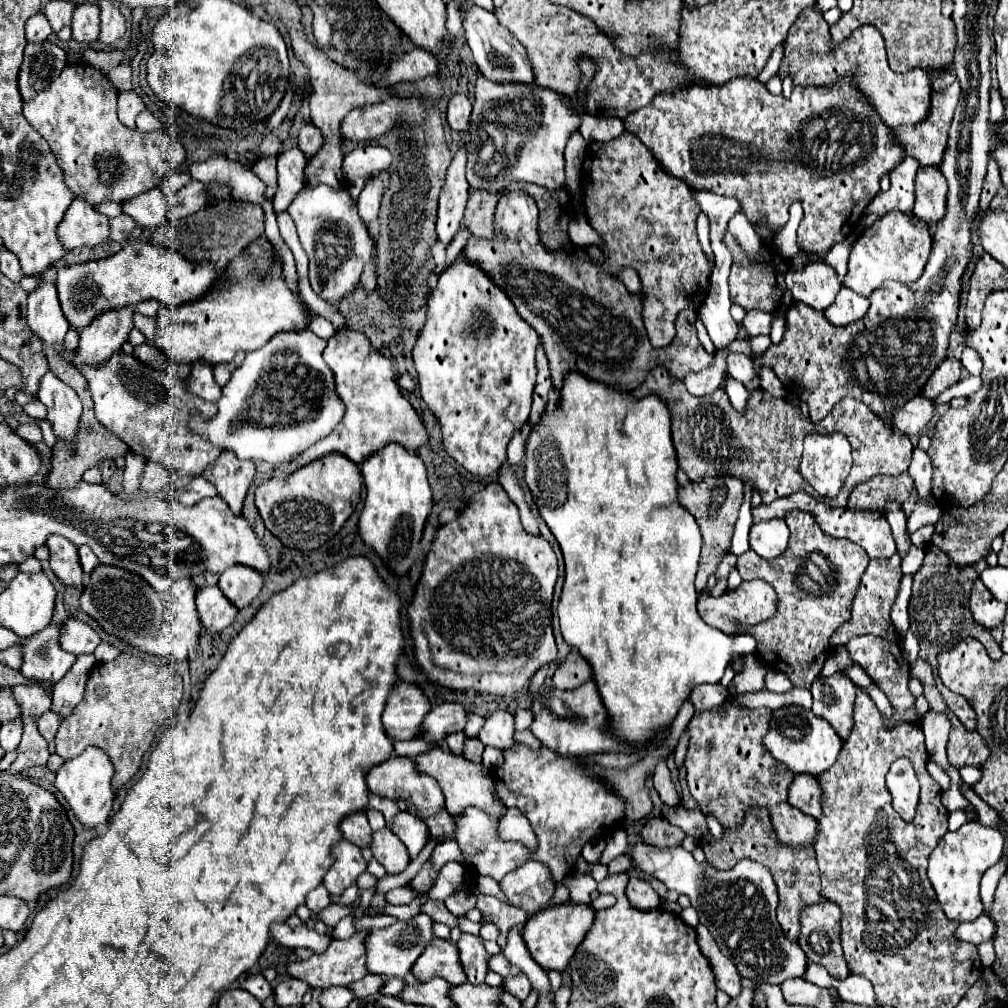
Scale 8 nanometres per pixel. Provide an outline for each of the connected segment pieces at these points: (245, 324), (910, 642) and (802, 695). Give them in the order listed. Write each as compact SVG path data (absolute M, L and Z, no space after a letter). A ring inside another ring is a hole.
M266 237L254 241L236 261L226 267L226 273L206 297L188 303L176 311L158 309L154 347L162 349L174 367L204 361L210 367L230 363L238 351L256 351L278 331L306 329L308 307L294 295L284 281L282 263Z
M908 630L903 638L903 650L901 650L903 657L912 664L918 658L919 650L916 637L911 630Z
M796 687L796 689L792 689L792 691L786 693L786 699L788 699L788 703L796 703L796 705L806 707L806 709L812 707L812 695L810 695L808 689L798 689Z

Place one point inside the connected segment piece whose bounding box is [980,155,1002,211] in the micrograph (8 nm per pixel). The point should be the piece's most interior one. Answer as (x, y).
(992, 182)

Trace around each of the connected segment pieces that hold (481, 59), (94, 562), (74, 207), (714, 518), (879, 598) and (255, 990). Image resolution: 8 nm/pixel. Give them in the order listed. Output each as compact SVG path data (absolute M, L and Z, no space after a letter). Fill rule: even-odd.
M468 5L464 15L462 15L462 27L466 31L466 43L472 49L474 61L480 67L482 75L490 81L512 81L512 83L534 83L532 77L532 65L528 65L528 55L524 53L524 47L512 37L512 33L508 33L508 29L504 29L494 13L478 7L478 5ZM496 59L504 59L502 63L496 63Z
M88 545L80 547L80 565L84 573L92 573L98 567L98 557L92 553L92 549L88 549Z
M74 199L58 225L58 241L68 251L82 245L96 247L108 241L108 217L96 213L86 201Z
M718 475L718 477L706 477L698 483L690 481L688 485L678 487L678 503L688 509L696 523L700 525L702 533L702 553L700 553L700 565L696 573L696 589L704 591L706 589L706 579L716 573L718 563L722 557L730 551L730 541L732 541L732 531L734 523L738 519L738 509L742 505L742 481L730 475Z
M892 555L888 559L870 559L870 565L868 569L864 571L862 579L860 579L860 587L856 591L856 599L852 603L852 619L848 623L844 623L844 627L840 627L832 639L830 639L830 645L832 649L834 647L840 647L840 645L846 645L852 637L858 637L858 635L866 635L866 633L872 633L872 635L878 635L882 639L888 639L888 641L898 641L898 633L894 629L894 623L890 619L890 607L898 595L898 583L902 579L902 571L900 571L900 555Z
M262 973L250 975L240 987L246 989L246 991L250 991L250 993L252 993L256 999L260 999L260 1001L264 1001L264 999L268 999L268 997L272 995L272 987L270 987L270 983L262 977Z

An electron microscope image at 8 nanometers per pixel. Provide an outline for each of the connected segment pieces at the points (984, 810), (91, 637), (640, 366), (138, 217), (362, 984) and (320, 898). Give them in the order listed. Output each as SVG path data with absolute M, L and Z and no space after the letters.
M962 785L962 791L964 791L964 795L968 797L968 801L976 807L976 811L978 811L978 821L980 821L980 823L992 825L992 827L998 827L998 825L1000 825L998 813L996 813L992 807L988 807L984 801L980 801L980 797L976 797L974 791L972 791L968 785Z
M68 617L62 623L60 633L60 647L68 653L82 655L82 653L94 653L94 649L100 643L100 635L86 623Z
M524 189L506 193L496 207L494 227L498 229L498 237L490 241L470 237L462 255L468 263L480 267L492 283L510 297L518 315L524 317L542 339L544 353L550 361L554 399L560 397L562 381L570 371L612 389L632 393L656 365L666 367L668 373L680 381L684 375L712 365L712 355L704 351L696 337L694 311L688 309L678 315L676 337L668 347L652 349L642 321L640 293L630 295L622 281L586 257L584 247L568 243L554 251L546 249L538 241L536 213L536 201Z
M154 187L146 193L140 193L140 197L132 197L122 203L122 213L132 217L136 225L144 229L154 229L166 221L166 201L160 187Z
M366 975L354 983L348 985L348 989L356 995L356 997L368 997L368 995L374 995L380 991L382 987L382 977L372 977L372 975Z
M324 885L316 887L314 891L310 891L306 895L306 905L312 913L320 913L322 909L326 909L330 905L330 897L328 897L328 891L324 889Z

